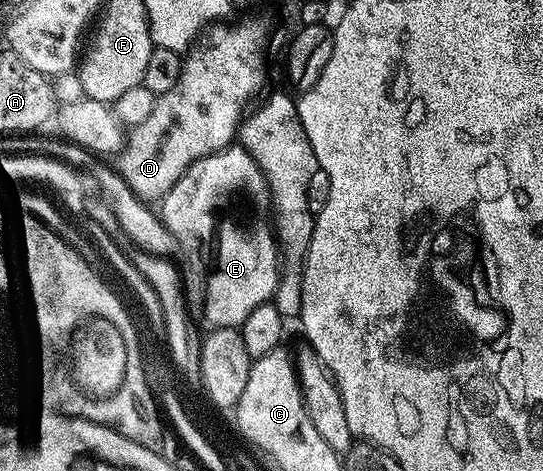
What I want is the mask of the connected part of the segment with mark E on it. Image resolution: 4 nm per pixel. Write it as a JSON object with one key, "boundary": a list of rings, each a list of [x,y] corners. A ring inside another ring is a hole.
{"boundary":[[[229,147],[220,150],[218,153],[209,153],[207,157],[202,157],[192,164],[182,175],[182,179],[178,179],[178,183],[174,183],[171,191],[162,198],[162,204],[159,206],[161,209],[158,209],[159,216],[162,218],[165,228],[178,241],[178,247],[180,248],[179,260],[184,260],[184,265],[182,264],[183,296],[187,302],[189,318],[196,323],[200,321],[200,325],[204,328],[204,331],[239,327],[246,319],[246,315],[250,315],[250,311],[254,311],[254,307],[273,300],[278,280],[278,249],[274,244],[274,229],[270,224],[270,194],[267,184],[264,182],[264,172],[257,167],[256,160],[251,155],[241,152],[239,154],[241,181],[236,181],[236,153],[234,150],[235,148]]]}

